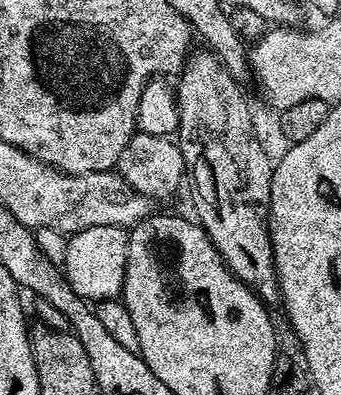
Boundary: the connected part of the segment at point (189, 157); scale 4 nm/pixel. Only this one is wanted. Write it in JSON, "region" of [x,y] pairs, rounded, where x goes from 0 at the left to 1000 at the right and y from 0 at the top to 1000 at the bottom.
{"region":[[[566,132],[513,208],[516,278],[522,281],[522,365],[540,395],[548,435],[563,438],[563,468],[575,476],[575,539],[581,567],[628,615],[657,671],[716,722],[730,722],[789,777],[818,775],[821,727],[809,719],[809,668],[798,653],[798,600],[786,592],[786,527],[792,524],[792,463],[801,400],[786,400],[768,359],[739,329],[739,286],[716,248],[710,215],[657,175],[630,134]]]}

